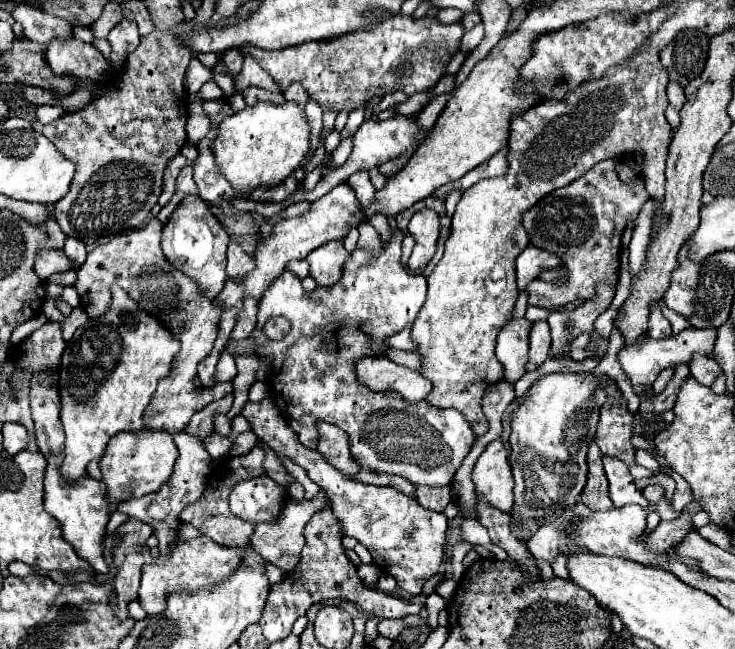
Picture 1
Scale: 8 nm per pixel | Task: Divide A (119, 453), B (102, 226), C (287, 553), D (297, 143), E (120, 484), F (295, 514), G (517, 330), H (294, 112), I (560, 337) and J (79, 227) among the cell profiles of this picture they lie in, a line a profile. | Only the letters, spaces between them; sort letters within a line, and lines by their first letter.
A E
B J
C F
D H
G
I

